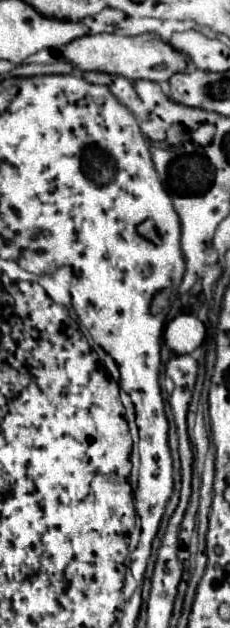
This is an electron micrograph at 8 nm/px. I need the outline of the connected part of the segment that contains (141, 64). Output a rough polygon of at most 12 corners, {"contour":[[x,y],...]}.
{"contour":[[157,32],[69,42],[77,70],[165,84],[187,56]]}

